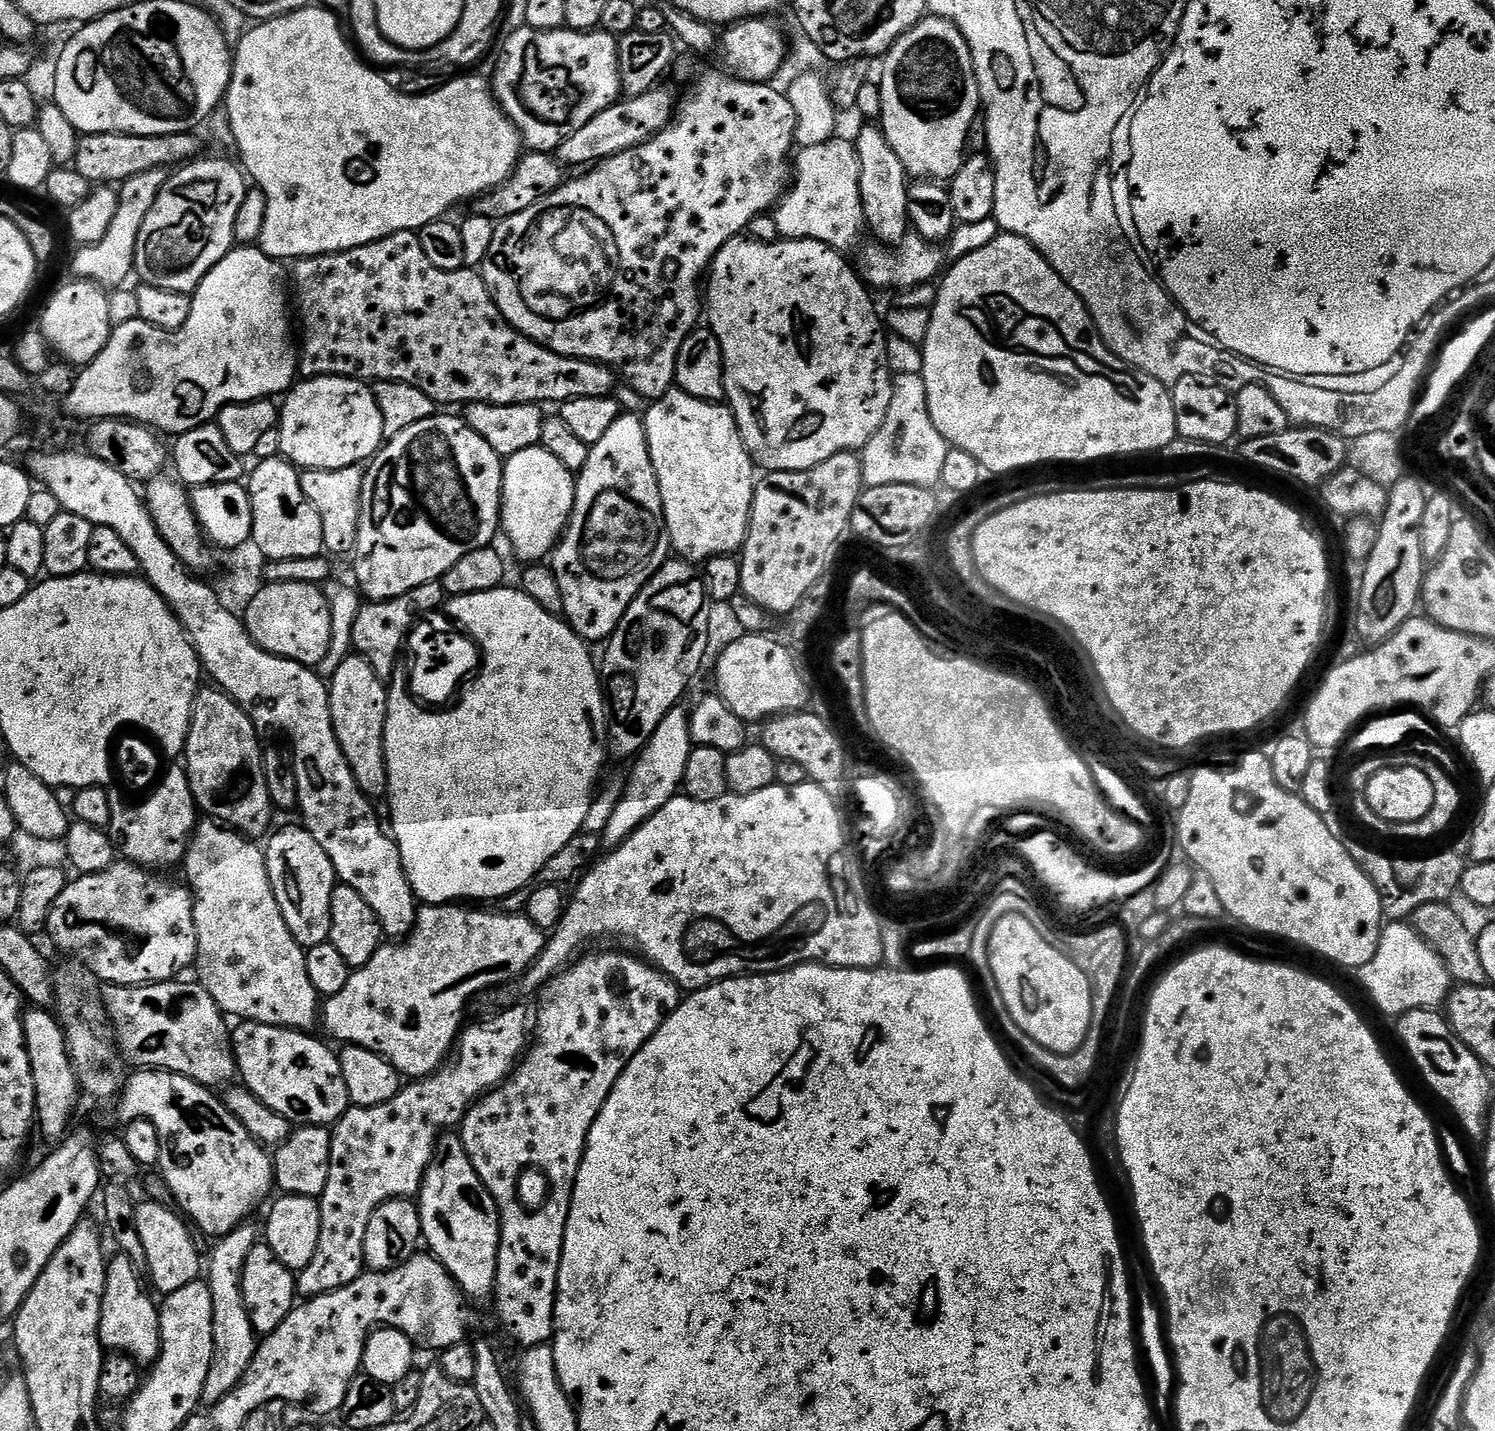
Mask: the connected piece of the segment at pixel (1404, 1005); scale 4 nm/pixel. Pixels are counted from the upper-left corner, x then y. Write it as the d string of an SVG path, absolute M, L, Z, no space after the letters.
M1388 922L1380 930L1378 950L1370 962L1359 968L1360 984L1380 1012L1399 1018L1410 1010L1439 1009L1448 998L1454 981L1443 959L1408 922Z

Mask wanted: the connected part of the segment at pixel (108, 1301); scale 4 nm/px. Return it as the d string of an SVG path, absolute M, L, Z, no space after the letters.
M116 1254L116 1257L109 1259L107 1261L108 1273L106 1274L106 1286L104 1287L104 1297L102 1298L102 1314L100 1315L100 1343L104 1345L105 1349L111 1350L113 1352L124 1352L126 1355L134 1358L136 1363L141 1366L151 1366L156 1363L156 1360L160 1356L160 1310L157 1301L152 1301L148 1297L149 1289L146 1287L144 1289L144 1284L142 1281L141 1273L136 1271L134 1262L130 1262L130 1258L123 1254Z

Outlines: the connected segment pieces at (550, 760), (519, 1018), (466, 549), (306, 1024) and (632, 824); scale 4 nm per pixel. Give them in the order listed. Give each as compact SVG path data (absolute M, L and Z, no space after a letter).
M508 587L486 590L482 594L451 597L452 616L456 616L460 624L468 624L468 628L476 632L476 640L484 644L484 652L488 656L488 664L484 664L484 676L480 676L480 684L476 684L476 688L468 692L464 704L460 704L456 712L448 712L448 716L424 716L424 712L416 712L416 708L408 704L408 696L404 696L400 688L388 688L384 757L388 771L386 799L392 815L390 835L400 851L402 866L408 884L412 887L412 893L417 901L428 906L496 900L499 896L514 895L519 888L527 889L538 872L546 866L546 862L554 858L571 839L582 832L586 814L594 799L596 779L600 776L600 764L596 761L596 724L592 721L592 712L605 707L606 693L602 687L602 676L598 671L597 661L596 664L592 661L592 652L588 649L591 647L569 626L567 620L542 610L542 606L538 606L534 598L521 592L519 587Z
M505 1007L497 1016L492 1016L481 1024L469 1023L458 1037L460 1060L449 1059L443 1068L432 1075L405 1083L399 1094L390 1098L390 1102L369 1108L349 1107L336 1121L331 1129L330 1178L326 1178L326 1190L318 1198L322 1218L322 1230L318 1238L320 1248L314 1258L310 1258L310 1266L298 1273L298 1292L301 1297L321 1296L345 1288L365 1272L366 1226L374 1210L387 1200L412 1198L419 1193L424 1172L432 1160L432 1151L436 1148L441 1133L455 1129L463 1121L468 1109L480 1097L504 1083L525 1055L530 1044L530 1012L528 1016L527 1010L520 1007Z
M437 414L422 422L414 422L414 426L406 426L406 430L391 437L372 457L364 473L360 525L358 526L358 538L354 553L357 580L355 583L358 585L359 591L365 597L368 595L369 601L398 598L418 586L439 581L440 577L446 574L446 570L450 570L450 566L454 566L454 562L458 562L458 558L466 558L466 554L470 554L470 550L489 547L493 543L492 539L495 538L496 532L498 536L500 528L500 491L502 490L503 477L502 457L482 437L474 434L474 430L470 430L470 426L459 415L443 416L443 414Z
M204 818L197 823L188 841L183 868L188 875L186 884L192 894L194 930L198 938L195 979L214 998L221 1012L229 1017L237 1016L235 1019L240 1022L269 1024L275 1028L312 1030L315 1024L317 1027L322 1000L314 990L314 982L310 982L310 974L306 974L305 949L290 934L274 898L261 845L212 818Z
M679 704L670 709L666 717L647 742L647 746L637 755L636 763L626 776L622 798L610 814L606 828L600 834L601 845L608 850L618 847L638 828L649 820L679 793L683 785L686 764L693 750L689 707Z

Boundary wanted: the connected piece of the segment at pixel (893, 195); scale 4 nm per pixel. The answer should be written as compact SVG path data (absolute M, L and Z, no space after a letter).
M879 126L864 128L854 136L858 166L861 167L861 206L864 211L864 224L872 231L877 241L884 244L897 244L909 235L908 222L908 171L898 162L898 154L890 150L886 134Z

